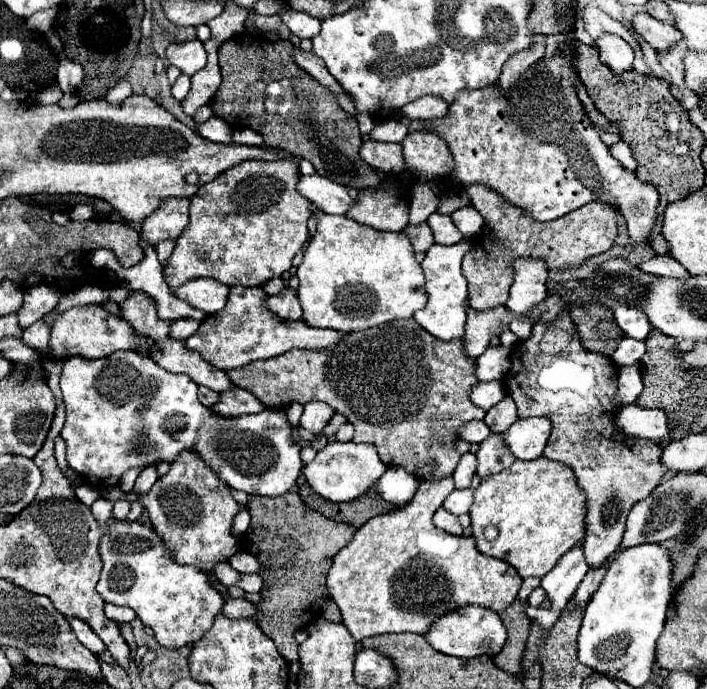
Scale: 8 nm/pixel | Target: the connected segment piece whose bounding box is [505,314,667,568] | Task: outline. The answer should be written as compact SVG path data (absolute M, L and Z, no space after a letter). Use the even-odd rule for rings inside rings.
M561 314L549 326L535 324L531 336L527 340L517 342L511 354L511 370L507 372L505 378L509 386L509 396L515 400L519 416L523 418L545 416L551 420L553 428L547 446L543 450L543 456L569 466L577 478L577 486L585 492L587 532L585 532L583 548L589 568L601 568L609 560L609 556L619 550L625 532L627 514L639 500L645 500L651 494L651 490L661 482L661 478L667 474L667 470L659 466L661 448L655 442L625 436L617 432L613 426L613 412L617 412L617 404L613 400L617 392L617 372L619 366L611 358L599 356L581 346L579 334L569 314Z

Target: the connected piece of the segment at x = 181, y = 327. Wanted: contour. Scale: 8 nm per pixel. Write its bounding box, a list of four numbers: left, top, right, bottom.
[171,320,199,340]

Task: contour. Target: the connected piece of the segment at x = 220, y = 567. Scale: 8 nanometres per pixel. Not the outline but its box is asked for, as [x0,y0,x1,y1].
[211,562,239,586]

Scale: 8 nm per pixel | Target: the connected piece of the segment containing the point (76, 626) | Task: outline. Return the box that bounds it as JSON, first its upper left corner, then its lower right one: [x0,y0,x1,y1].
[69,620,107,654]

